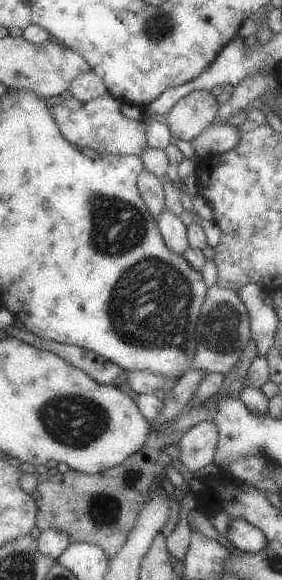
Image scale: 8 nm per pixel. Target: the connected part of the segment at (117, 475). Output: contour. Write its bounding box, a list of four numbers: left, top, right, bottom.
[34,341,258,561]

